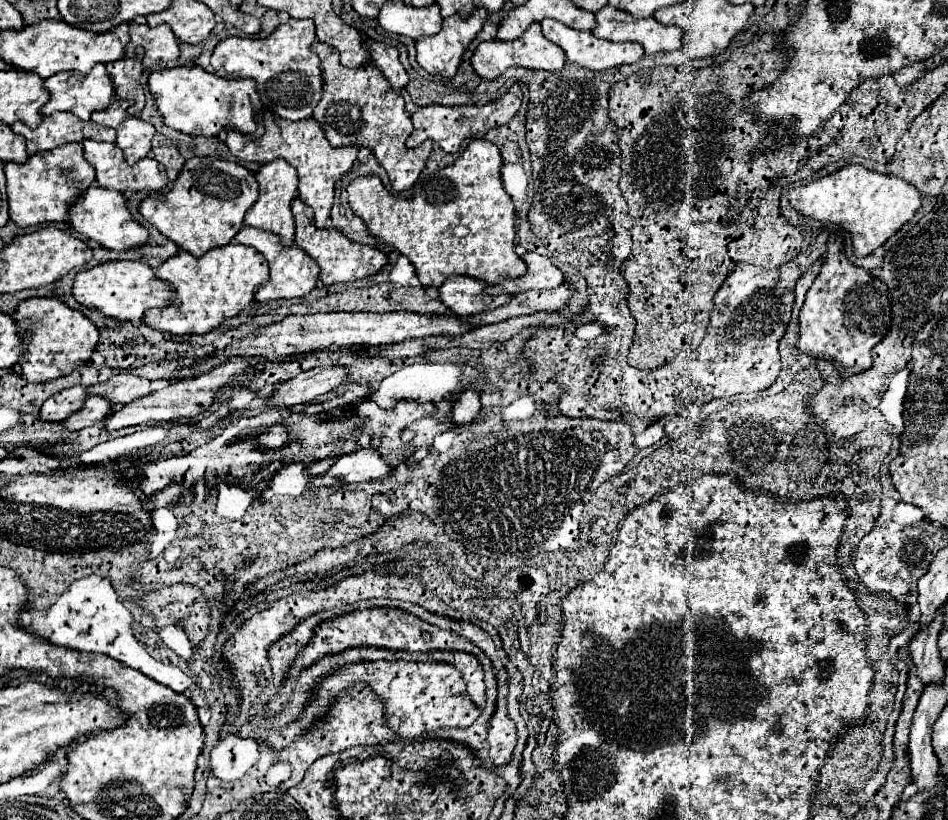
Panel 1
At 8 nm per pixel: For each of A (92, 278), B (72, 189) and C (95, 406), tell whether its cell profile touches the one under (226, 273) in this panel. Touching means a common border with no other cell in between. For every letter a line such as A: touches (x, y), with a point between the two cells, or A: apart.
A: touches (170, 289)
B: apart
C: apart

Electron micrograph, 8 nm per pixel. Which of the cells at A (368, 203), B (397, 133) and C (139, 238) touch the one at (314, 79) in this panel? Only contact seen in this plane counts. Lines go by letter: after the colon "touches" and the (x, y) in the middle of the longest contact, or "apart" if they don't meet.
A: apart
B: touches (321, 76)
C: apart

